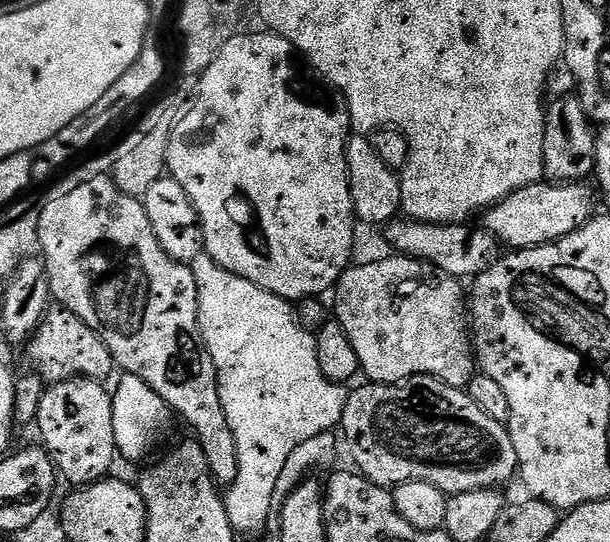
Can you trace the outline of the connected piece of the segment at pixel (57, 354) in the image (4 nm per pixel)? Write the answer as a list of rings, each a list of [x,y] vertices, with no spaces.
[[[60,306],[50,307],[45,313],[36,332],[27,341],[28,348],[29,364],[33,367],[30,369],[49,386],[78,378],[105,382],[115,372],[113,355],[107,350],[103,338],[99,338],[83,318]]]

